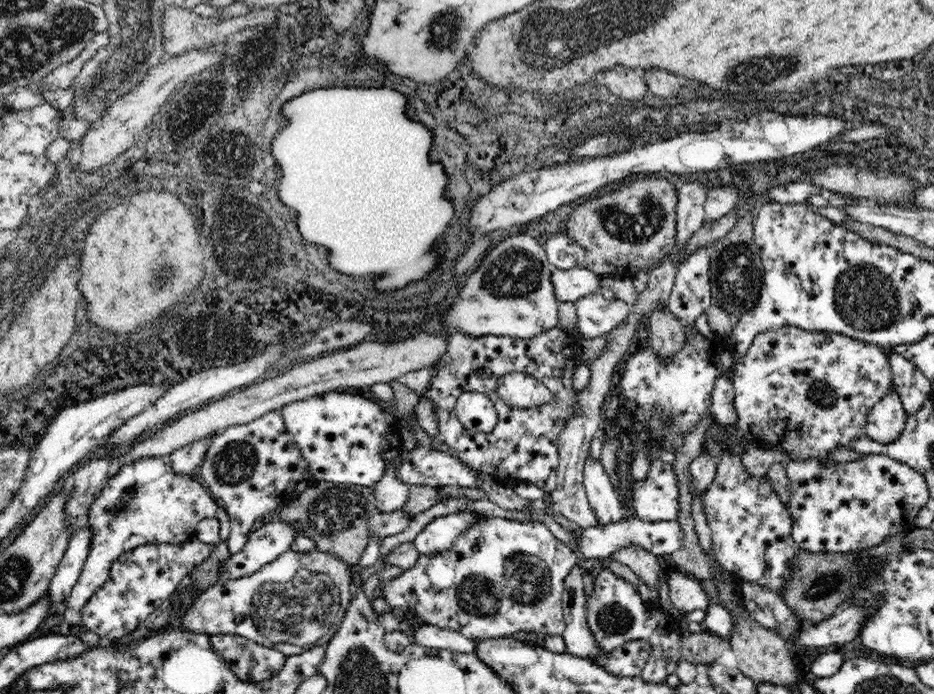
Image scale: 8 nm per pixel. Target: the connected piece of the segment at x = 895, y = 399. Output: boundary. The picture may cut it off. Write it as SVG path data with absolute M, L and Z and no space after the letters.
M896 390L886 394L868 414L866 420L866 434L870 440L880 444L890 444L898 440L906 428L908 414Z

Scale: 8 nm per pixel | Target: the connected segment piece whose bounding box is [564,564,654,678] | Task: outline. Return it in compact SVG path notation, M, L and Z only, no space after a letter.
M576 564L564 584L564 618L566 618L566 632L564 632L564 642L566 642L566 650L572 656L580 656L582 660L592 660L594 664L602 666L606 672L612 672L618 678L624 676L640 676L652 654L654 654L654 646L650 644L650 640L632 640L626 642L622 648L612 650L608 654L604 654L600 650L600 644L596 642L596 638L592 636L592 630L588 628L588 596L584 592L584 570L580 564Z

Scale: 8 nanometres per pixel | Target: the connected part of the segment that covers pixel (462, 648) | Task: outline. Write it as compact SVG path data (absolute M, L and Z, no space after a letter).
M422 626L420 630L412 632L412 642L420 644L430 650L448 650L460 654L474 654L474 640L468 640L460 632L446 632L442 628Z

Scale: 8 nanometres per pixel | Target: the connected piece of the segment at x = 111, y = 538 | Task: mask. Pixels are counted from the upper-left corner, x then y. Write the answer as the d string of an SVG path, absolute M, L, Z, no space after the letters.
M140 458L120 468L120 474L106 480L90 506L90 552L70 598L64 602L60 636L80 636L80 628L84 626L82 610L86 608L86 602L110 580L110 566L124 552L142 544L190 542L196 538L198 522L206 518L216 518L220 522L220 540L226 542L230 538L230 514L210 496L198 472L178 476L166 458Z

